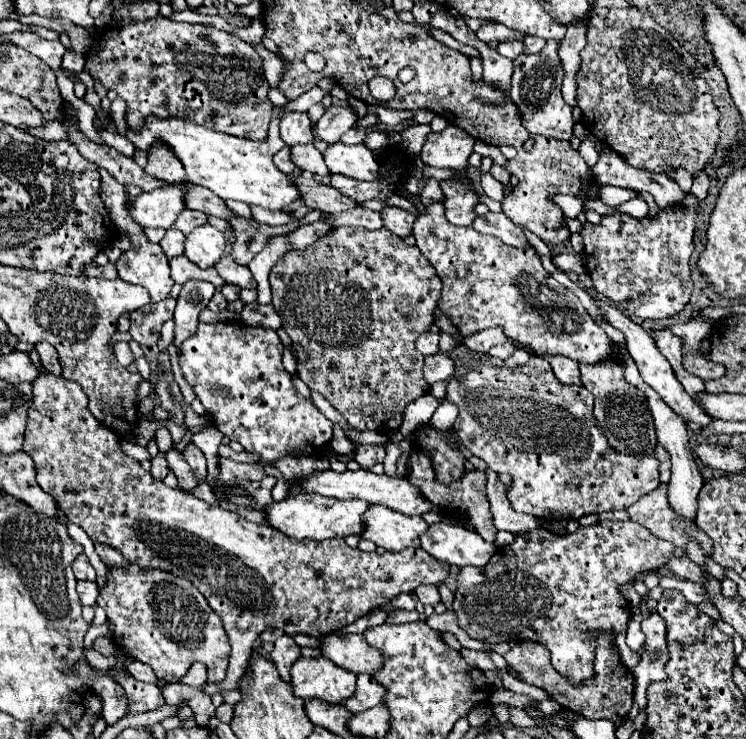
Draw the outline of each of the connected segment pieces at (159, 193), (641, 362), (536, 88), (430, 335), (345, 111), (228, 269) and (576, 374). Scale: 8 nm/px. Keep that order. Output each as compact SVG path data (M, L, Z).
M182 186L144 192L132 200L128 214L142 228L170 228L176 216L186 210L182 196Z
M594 298L594 300L600 304L600 308L602 308L606 320L608 320L614 328L618 328L618 330L624 332L624 336L626 336L626 348L628 348L628 352L632 354L632 358L634 358L634 362L636 362L636 366L638 366L638 370L640 370L644 382L648 382L648 384L660 394L660 398L662 398L662 400L664 400L664 402L666 402L676 414L680 414L686 422L696 422L696 424L700 424L700 426L710 424L712 418L710 418L700 406L696 406L696 402L686 394L686 390L684 390L682 384L678 382L678 378L676 378L676 374L674 374L670 362L660 354L658 346L656 346L654 340L650 338L650 334L648 334L642 326L638 326L636 322L632 322L626 314L622 314L618 308L614 308L612 304L608 304L608 302L600 302L598 298Z
M548 40L540 54L518 56L514 60L510 98L516 104L528 134L532 136L542 134L556 140L570 140L574 118L572 118L572 108L562 100L562 94L560 94L560 82L562 82L564 70L560 70L560 58L556 58L556 46L558 42Z
M426 332L424 336L420 336L416 340L416 348L420 350L420 354L428 356L428 354L438 354L438 340L440 340L440 334L434 334L434 332Z
M330 106L324 116L316 122L316 128L312 128L314 140L324 140L326 144L334 144L340 140L340 136L352 128L356 122L356 114L348 106Z
M230 256L222 258L216 264L216 270L228 284L234 284L234 286L240 286L240 288L256 288L258 286L252 272L248 270L248 266L238 266Z
M548 358L554 376L558 376L560 384L576 384L580 386L580 370L578 362L572 362L570 358Z

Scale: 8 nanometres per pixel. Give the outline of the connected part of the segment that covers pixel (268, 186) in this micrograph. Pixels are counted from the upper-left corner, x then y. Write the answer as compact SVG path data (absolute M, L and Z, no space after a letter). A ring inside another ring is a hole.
M274 108L268 136L262 142L228 136L228 134L204 128L190 120L156 118L152 114L144 118L144 126L140 130L126 128L126 136L134 144L134 148L144 152L148 152L150 146L156 144L156 140L164 142L174 152L174 156L182 162L188 182L212 190L222 200L240 200L246 204L258 204L266 210L282 210L284 206L298 200L298 190L284 172L276 170L272 162L272 156L280 148L284 148L284 142L280 138L278 116L280 116L280 108Z

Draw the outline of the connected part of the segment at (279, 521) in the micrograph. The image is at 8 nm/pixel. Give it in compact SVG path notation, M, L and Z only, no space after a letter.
M298 494L282 502L268 506L268 524L282 534L296 540L328 540L328 538L346 538L360 536L364 530L364 512L370 508L370 502L364 500L336 500L320 494Z

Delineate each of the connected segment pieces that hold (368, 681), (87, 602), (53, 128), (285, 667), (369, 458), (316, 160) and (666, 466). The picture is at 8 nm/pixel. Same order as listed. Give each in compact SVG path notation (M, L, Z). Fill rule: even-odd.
M360 674L358 676L358 686L356 686L356 692L346 698L342 702L342 706L350 712L362 712L362 710L368 710L372 706L378 706L380 704L380 698L384 698L384 686L376 686L376 680L368 674Z
M78 582L76 590L78 590L80 602L84 606L94 606L96 604L96 598L98 598L98 584L96 582Z
M52 120L50 124L46 124L46 128L29 130L28 133L44 140L68 140L68 136L66 136L68 124L64 124L64 122L68 122L68 120Z
M282 636L274 642L274 650L270 652L270 660L274 662L280 678L290 682L290 666L300 658L300 646L292 636Z
M358 444L354 460L360 464L360 468L372 468L378 462L384 462L386 446L382 444Z
M296 144L296 146L290 146L290 158L304 172L312 172L316 176L316 180L328 180L330 178L330 170L326 168L324 158L314 148L314 144Z
M656 445L654 455L659 460L659 481L661 483L668 483L671 476L671 461L669 454L660 445Z

